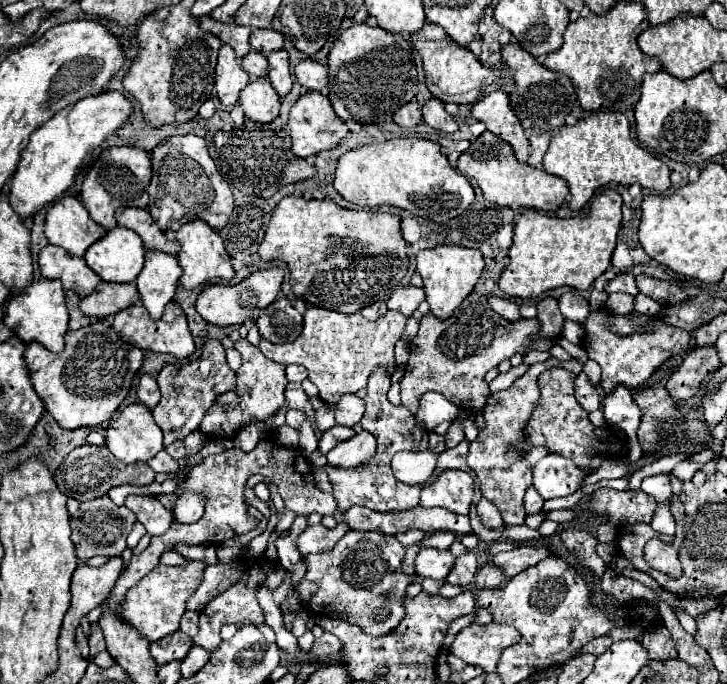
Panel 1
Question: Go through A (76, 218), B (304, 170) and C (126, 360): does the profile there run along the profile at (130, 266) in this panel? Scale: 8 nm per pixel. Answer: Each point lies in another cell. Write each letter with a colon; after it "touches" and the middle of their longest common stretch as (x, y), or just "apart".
A: touches (94, 242)
B: apart
C: apart

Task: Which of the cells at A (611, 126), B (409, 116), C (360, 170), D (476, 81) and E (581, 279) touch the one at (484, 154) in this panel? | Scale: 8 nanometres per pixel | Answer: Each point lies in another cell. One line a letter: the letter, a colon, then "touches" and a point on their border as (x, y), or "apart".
A: touches (561, 178)
B: apart
C: touches (463, 174)
D: apart
E: touches (537, 209)

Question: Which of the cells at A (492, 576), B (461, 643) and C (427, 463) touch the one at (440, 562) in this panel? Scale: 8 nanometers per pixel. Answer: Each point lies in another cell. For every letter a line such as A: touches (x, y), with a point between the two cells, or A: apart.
A: apart
B: apart
C: apart

